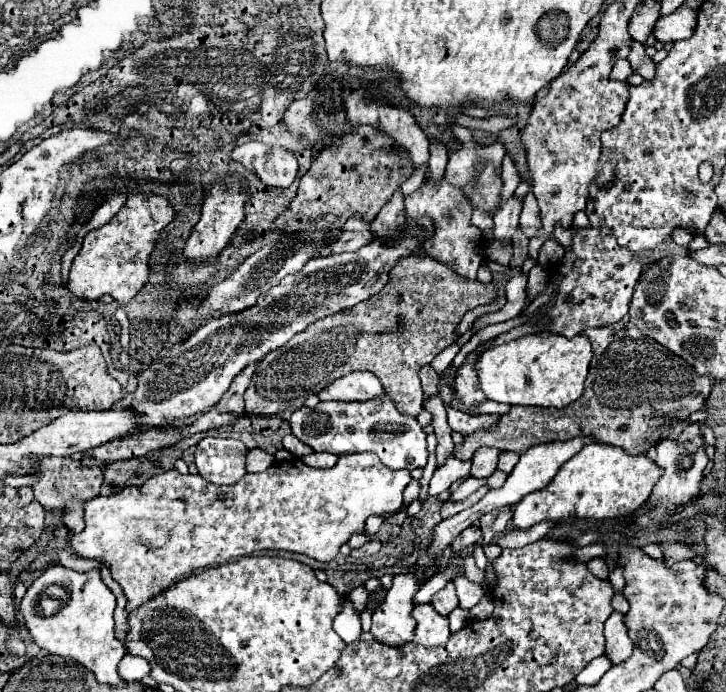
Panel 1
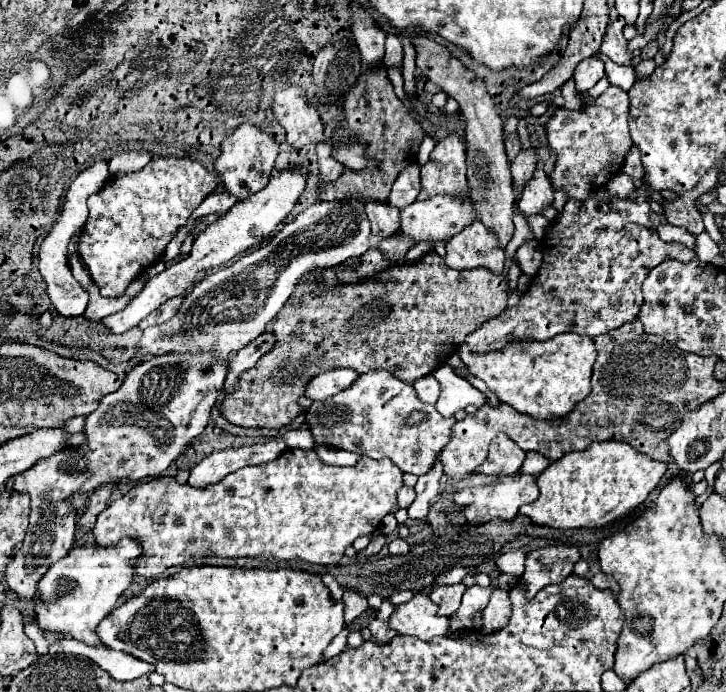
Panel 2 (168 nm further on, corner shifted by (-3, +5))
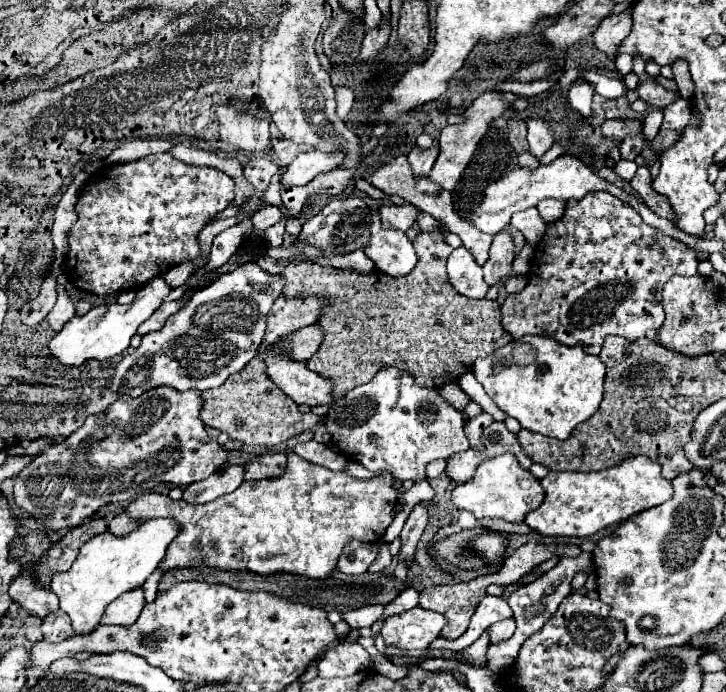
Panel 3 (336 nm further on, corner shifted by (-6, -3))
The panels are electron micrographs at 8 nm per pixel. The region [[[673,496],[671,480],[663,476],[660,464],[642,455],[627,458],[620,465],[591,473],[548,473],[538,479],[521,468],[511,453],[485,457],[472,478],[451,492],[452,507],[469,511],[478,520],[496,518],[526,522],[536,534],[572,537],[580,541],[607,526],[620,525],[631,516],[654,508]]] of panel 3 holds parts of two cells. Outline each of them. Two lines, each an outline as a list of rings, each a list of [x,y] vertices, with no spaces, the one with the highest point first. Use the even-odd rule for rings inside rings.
[[[511,453],[485,457],[476,468],[472,478],[458,484],[451,492],[452,507],[469,511],[478,520],[496,518],[506,522],[522,522],[530,510],[540,506],[545,498],[544,487],[540,479],[529,469],[521,468],[516,456]]]
[[[642,455],[627,458],[627,461],[622,461],[618,466],[608,467],[607,470],[599,470],[591,473],[551,472],[540,479],[540,482],[545,490],[545,498],[540,506],[530,510],[526,514],[523,521],[538,535],[545,537],[574,536],[580,541],[585,537],[596,534],[598,531],[603,530],[603,528],[607,528],[607,526],[620,525],[621,522],[628,520],[631,516],[654,508],[654,506],[666,502],[666,500],[673,496],[672,481],[667,480],[663,476],[660,464],[642,457]]]

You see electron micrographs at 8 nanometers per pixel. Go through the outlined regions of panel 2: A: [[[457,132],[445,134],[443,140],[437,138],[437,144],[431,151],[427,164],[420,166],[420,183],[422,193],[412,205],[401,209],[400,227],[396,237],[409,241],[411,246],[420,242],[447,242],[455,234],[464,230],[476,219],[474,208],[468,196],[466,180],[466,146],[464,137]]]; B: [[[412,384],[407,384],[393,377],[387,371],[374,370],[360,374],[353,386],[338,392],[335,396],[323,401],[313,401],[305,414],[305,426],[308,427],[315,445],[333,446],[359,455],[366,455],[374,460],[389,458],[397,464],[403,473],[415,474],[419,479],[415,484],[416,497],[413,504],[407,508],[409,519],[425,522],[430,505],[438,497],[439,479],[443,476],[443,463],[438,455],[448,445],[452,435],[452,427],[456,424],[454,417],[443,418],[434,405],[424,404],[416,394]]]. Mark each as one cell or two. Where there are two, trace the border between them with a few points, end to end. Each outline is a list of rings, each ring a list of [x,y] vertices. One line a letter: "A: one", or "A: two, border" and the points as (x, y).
A: two, border (421, 194), (427, 196), (436, 196), (438, 194), (450, 196), (467, 195)
B: two, border (437, 457), (424, 473), (417, 476)

